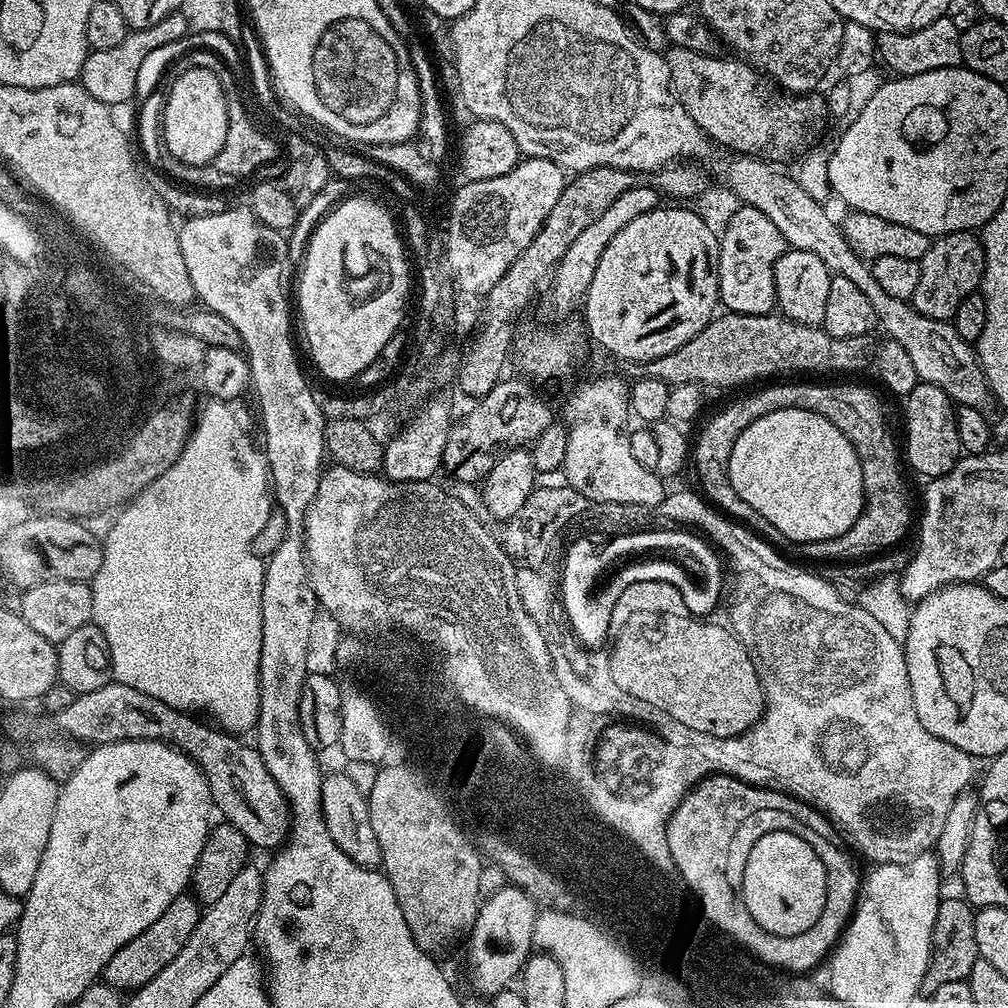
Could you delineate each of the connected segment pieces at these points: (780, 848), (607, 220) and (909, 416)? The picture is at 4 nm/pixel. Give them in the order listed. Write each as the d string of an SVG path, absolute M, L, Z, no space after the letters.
M770 833L754 842L749 857L743 860L744 877L738 887L739 895L744 901L746 910L758 922L760 929L769 935L794 935L810 930L822 914L826 901L826 870L810 845L792 833Z
M637 183L626 194L618 194L614 202L610 202L610 207L596 219L591 226L586 226L570 246L566 246L566 254L556 263L555 269L550 277L552 289L548 293L545 291L539 297L540 312L548 320L564 320L572 311L581 307L583 298L588 293L590 281L594 279L594 270L598 270L598 258L602 258L602 250L610 246L610 238L622 230L622 226L630 226L634 218L638 218L647 212L653 212L661 203L662 197L655 187Z
M918 382L903 404L904 440L902 436L902 444L906 449L907 467L909 464L918 475L924 476L923 478L935 478L946 474L962 456L962 449L958 442L956 408L952 399L938 386Z

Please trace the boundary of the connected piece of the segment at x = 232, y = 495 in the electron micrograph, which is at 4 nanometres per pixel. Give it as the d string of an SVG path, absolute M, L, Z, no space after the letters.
M215 398L207 401L209 404L205 406L201 412L195 417L192 425L192 432L188 436L188 441L184 444L184 449L180 458L174 462L174 466L170 466L170 470L166 470L166 474L162 474L150 486L146 486L140 491L133 500L119 509L116 521L112 524L112 529L108 532L108 537L103 537L102 547L104 549L104 557L102 558L102 566L98 566L98 574L92 581L90 587L92 589L92 618L91 623L96 624L102 630L102 634L106 638L106 642L110 646L110 658L112 659L112 674L115 683L125 684L126 686L134 686L134 690L142 690L142 694L150 694L150 698L158 698L158 702L166 702L166 706L174 706L181 710L196 710L192 708L205 708L206 711L212 712L211 719L215 721L221 729L227 730L233 734L251 733L256 727L256 720L260 716L260 651L262 650L262 582L264 581L265 561L255 555L252 551L252 543L257 537L258 532L265 526L267 519L270 518L274 511L274 493L270 487L270 473L268 470L268 461L261 449L252 445L252 440L246 433L240 429L240 424L236 421L236 416L231 412L229 405L225 401Z

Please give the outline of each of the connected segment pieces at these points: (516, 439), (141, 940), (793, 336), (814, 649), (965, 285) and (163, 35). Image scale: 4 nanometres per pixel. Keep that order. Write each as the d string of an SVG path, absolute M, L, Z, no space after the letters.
M500 379L494 390L490 390L490 394L479 397L473 403L476 405L461 420L459 417L453 423L446 438L442 468L456 479L457 485L479 485L490 474L497 456L501 456L509 448L531 445L538 438L538 434L542 434L542 430L546 430L546 426L553 423L554 416L548 409L547 402L531 388L533 385L527 379L508 379Z
M191 894L174 898L174 902L162 910L162 918L146 926L138 938L130 938L130 942L126 942L126 946L122 946L122 950L118 950L110 962L106 962L102 973L103 983L117 990L135 990L146 986L154 974L162 974L162 970L166 970L166 966L178 958L178 950L186 946L186 938L190 938L190 934L194 934L194 926L198 926L201 911L201 905Z
M725 311L724 316L717 315L715 318L709 319L708 325L698 333L694 338L690 338L690 342L686 342L682 346L678 346L678 350L670 350L670 354L662 354L662 358L654 358L653 360L645 360L642 364L643 375L650 378L656 378L662 383L669 386L674 384L699 384L705 389L708 388L736 388L739 384L748 384L751 380L760 380L756 382L764 382L769 378L780 378L783 372L817 372L817 377L828 378L831 372L856 372L859 368L869 367L870 361L874 356L873 345L868 345L870 342L868 336L855 336L854 338L834 338L822 326L815 324L799 324L793 320L789 320L783 314L769 314L767 316L751 316L750 314L738 314L737 312Z
M669 491L664 498L663 512L666 519L681 520L684 523L681 525L685 529L695 530L708 544L715 546L722 553L728 571L726 595L722 600L722 610L724 608L725 614L728 615L726 624L740 639L742 646L746 646L746 650L758 670L760 684L764 688L764 715L760 717L756 725L743 732L741 736L726 738L720 755L728 760L733 760L737 766L749 764L750 767L757 768L758 771L765 772L768 776L773 776L777 780L773 781L781 789L815 804L821 812L831 816L847 835L849 832L853 842L876 864L905 864L918 854L929 851L942 834L942 822L946 822L946 814L950 814L950 806L954 806L954 798L969 791L968 783L972 780L974 760L962 750L950 746L950 742L942 742L942 738L930 734L930 730L926 730L926 726L922 726L922 722L918 718L918 710L914 710L910 674L906 674L906 658L901 641L890 638L890 634L886 634L886 629L871 614L866 614L866 610L861 608L859 603L842 602L842 598L838 598L838 594L835 592L834 583L826 582L822 577L815 576L814 573L807 572L804 568L795 568L792 564L779 564L774 557L768 556L767 550L769 551L769 549L759 539L754 538L749 529L733 522L724 512L709 504L699 491Z
M975 231L951 232L945 236L937 236L932 240L930 250L921 258L918 286L914 286L914 294L910 301L918 314L926 314L926 318L951 321L952 315L958 310L958 302L981 287L984 279L984 245Z
M180 10L172 12L162 22L158 22L149 28L138 28L129 31L118 46L110 50L89 51L86 62L80 71L79 84L82 85L93 98L98 98L98 102L103 104L114 104L126 102L135 97L136 87L140 84L140 71L144 68L144 63L155 54L159 48L164 48L167 44L172 44L175 40L180 40L184 35L189 35L190 29L187 18Z

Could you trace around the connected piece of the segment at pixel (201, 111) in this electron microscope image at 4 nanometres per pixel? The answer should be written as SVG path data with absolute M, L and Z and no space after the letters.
M185 67L180 75L171 81L172 89L167 89L162 117L162 135L168 155L187 164L213 163L226 142L228 111L222 86L210 70Z

